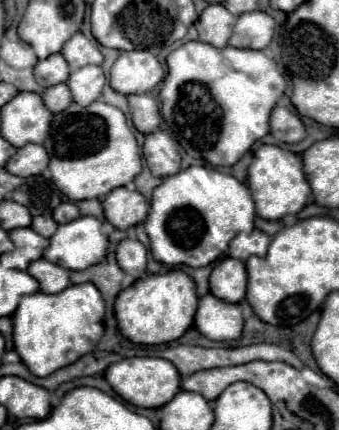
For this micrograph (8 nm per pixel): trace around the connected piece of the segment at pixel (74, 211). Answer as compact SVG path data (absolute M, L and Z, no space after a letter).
M63 201L63 203L53 211L53 219L55 219L57 223L69 223L69 221L73 221L73 219L77 219L77 217L79 217L79 209L77 209L77 205L71 203L71 201Z

